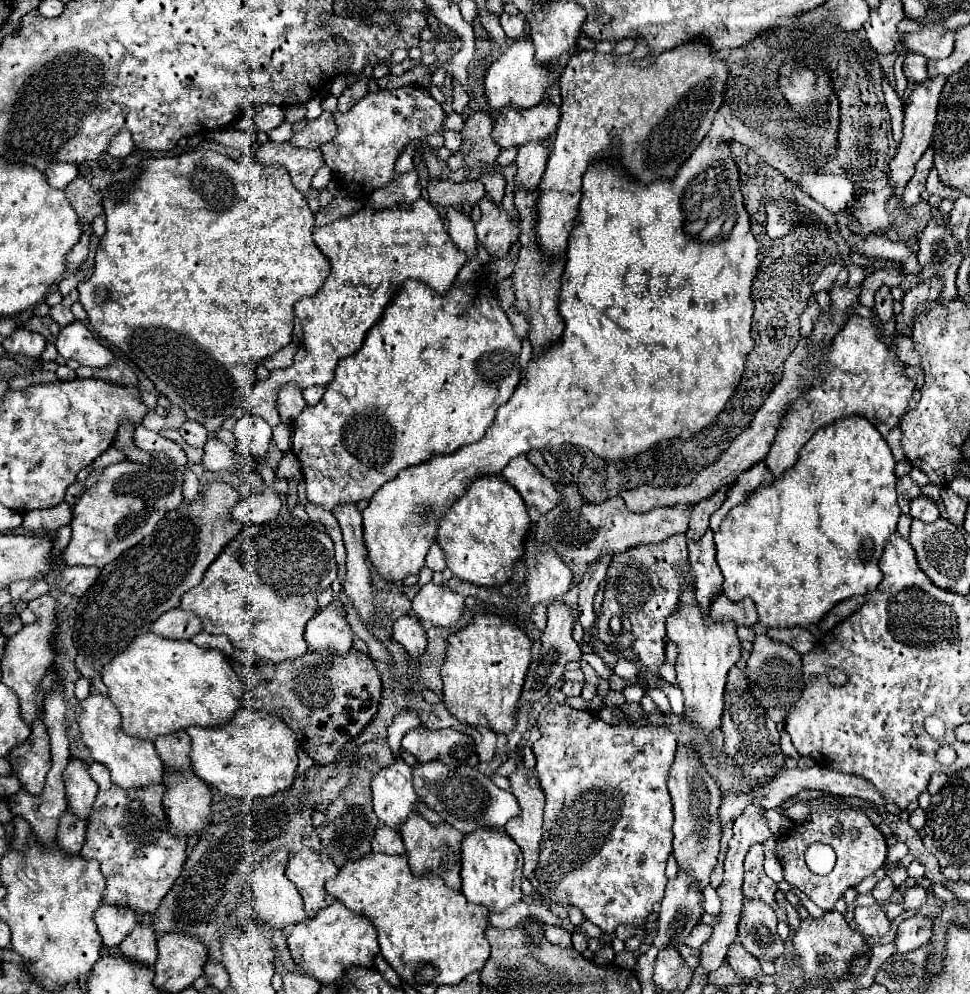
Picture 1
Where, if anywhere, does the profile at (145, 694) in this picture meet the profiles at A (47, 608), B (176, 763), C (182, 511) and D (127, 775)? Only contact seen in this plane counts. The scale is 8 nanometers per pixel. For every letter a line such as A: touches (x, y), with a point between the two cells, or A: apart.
A: apart
B: touches (168, 734)
C: touches (124, 650)
D: touches (120, 722)

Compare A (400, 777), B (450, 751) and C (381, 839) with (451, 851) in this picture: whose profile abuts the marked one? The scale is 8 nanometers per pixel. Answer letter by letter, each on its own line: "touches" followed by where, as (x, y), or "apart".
A: touches (405, 820)
B: apart
C: touches (402, 841)

